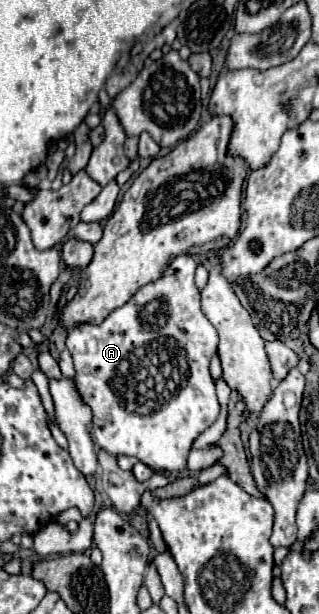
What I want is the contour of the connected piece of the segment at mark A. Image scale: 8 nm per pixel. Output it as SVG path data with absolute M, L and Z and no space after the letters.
M178 256L156 282L142 286L124 306L112 310L100 324L78 324L66 346L74 358L74 386L90 406L90 436L108 454L134 456L154 472L182 472L194 440L216 422L220 404L210 376L210 360L218 350L218 332L200 310L200 290L194 284L196 260Z

